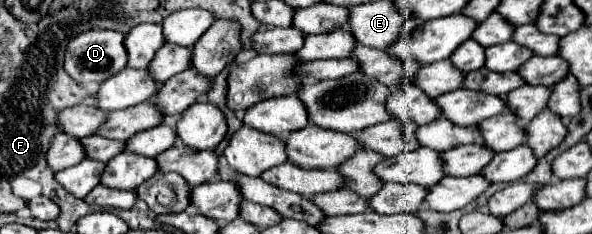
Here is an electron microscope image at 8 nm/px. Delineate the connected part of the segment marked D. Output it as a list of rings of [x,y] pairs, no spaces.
[[[83,31],[79,33],[75,39],[71,39],[71,43],[65,47],[65,71],[67,75],[81,83],[81,81],[89,81],[89,83],[101,83],[105,81],[109,75],[119,73],[123,67],[127,65],[127,51],[123,47],[123,33],[117,31]]]

